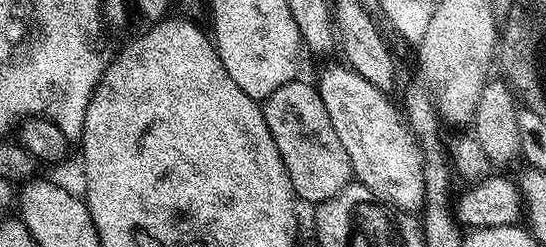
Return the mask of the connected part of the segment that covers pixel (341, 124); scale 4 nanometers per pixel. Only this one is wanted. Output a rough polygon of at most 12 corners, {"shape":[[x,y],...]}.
{"shape":[[350,67],[317,88],[352,176],[422,210],[424,154],[384,90]]}

